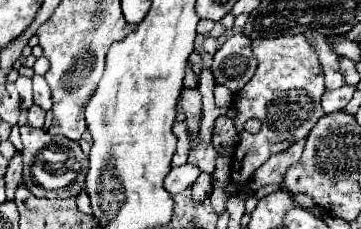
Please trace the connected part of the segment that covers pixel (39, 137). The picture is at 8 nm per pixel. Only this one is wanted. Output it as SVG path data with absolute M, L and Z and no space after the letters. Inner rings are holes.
M21 126L21 140L23 140L23 182L25 186L37 196L45 196L45 198L59 198L59 196L73 196L77 192L77 188L81 188L79 184L71 184L75 186L75 190L69 190L69 188L63 188L67 192L43 192L43 188L39 188L39 184L35 184L35 180L31 180L31 164L35 164L35 156L39 156L39 152L43 148L47 148L47 144L51 144L51 136L43 130L37 130L33 126Z

